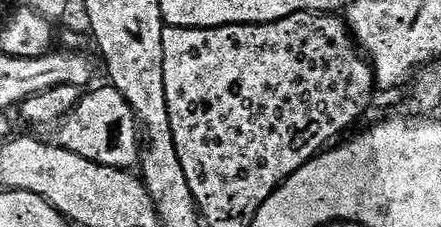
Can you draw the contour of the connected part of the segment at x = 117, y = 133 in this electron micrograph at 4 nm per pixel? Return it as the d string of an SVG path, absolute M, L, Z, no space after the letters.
M111 86L93 87L81 95L80 101L55 125L56 133L50 136L51 143L60 148L74 150L74 154L82 154L90 162L98 162L102 166L132 170L139 165L142 137L140 123L136 121L134 110Z

